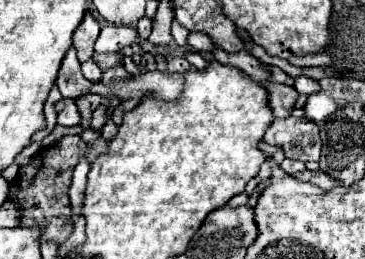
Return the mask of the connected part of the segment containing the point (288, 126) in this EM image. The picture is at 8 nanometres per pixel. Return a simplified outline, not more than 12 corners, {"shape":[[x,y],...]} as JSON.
{"shape":[[304,118],[274,120],[264,134],[286,158],[318,160],[318,126]]}

